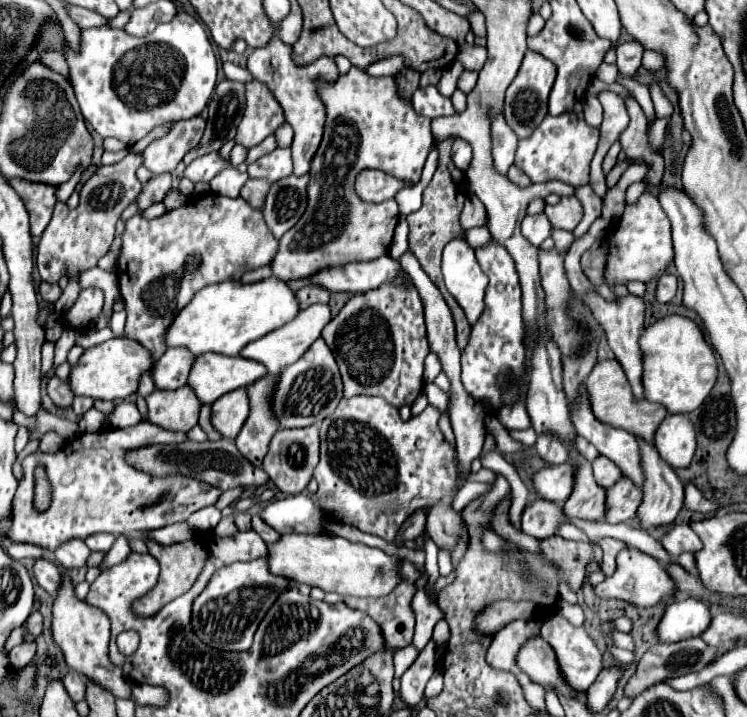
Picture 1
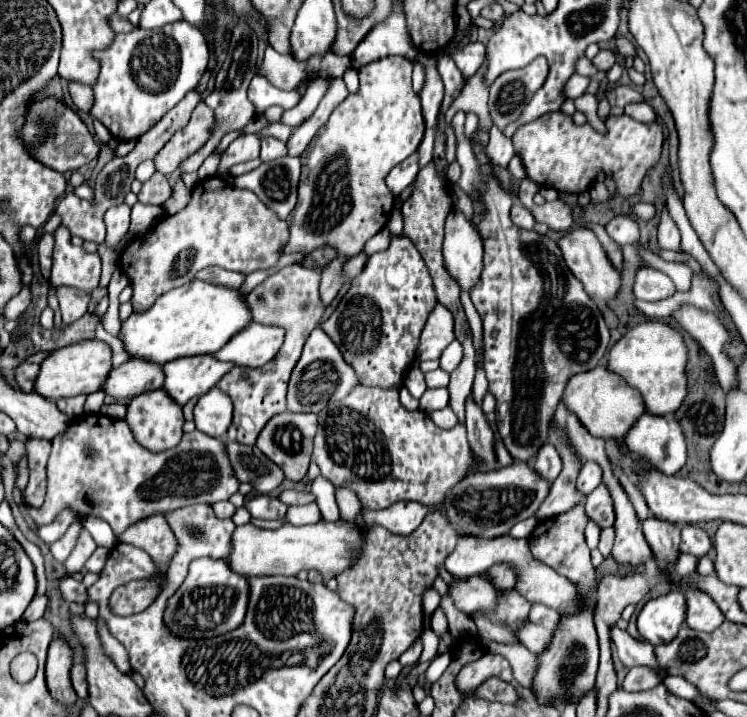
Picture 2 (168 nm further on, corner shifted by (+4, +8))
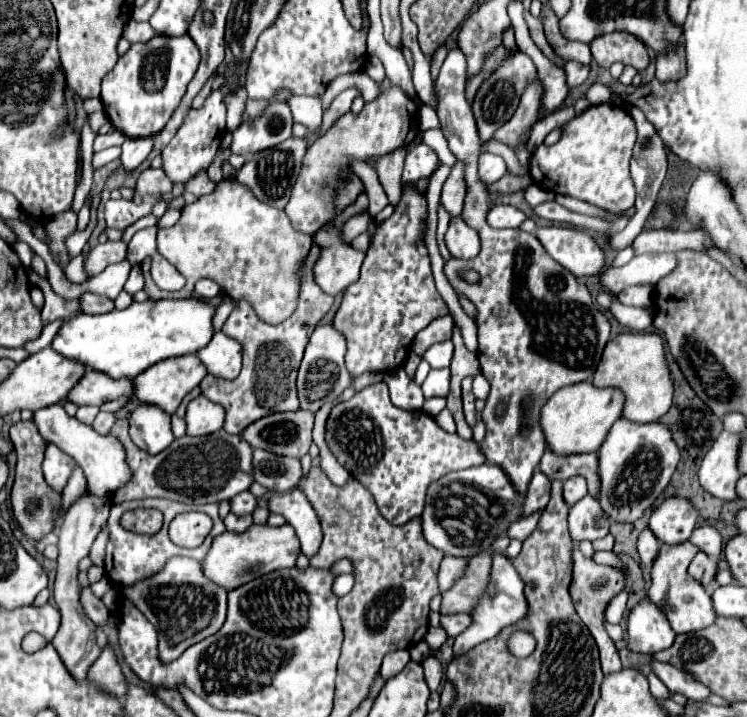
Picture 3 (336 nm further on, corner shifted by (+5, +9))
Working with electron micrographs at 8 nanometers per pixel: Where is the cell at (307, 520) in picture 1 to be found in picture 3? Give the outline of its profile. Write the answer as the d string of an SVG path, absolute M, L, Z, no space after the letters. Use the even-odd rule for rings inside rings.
M250 492L238 494L236 498L230 498L230 512L236 516L244 516L244 514L252 514L256 508L256 498Z

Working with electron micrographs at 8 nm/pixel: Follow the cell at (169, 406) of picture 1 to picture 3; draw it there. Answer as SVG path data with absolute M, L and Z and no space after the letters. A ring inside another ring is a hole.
M140 404L130 416L130 438L140 450L148 454L162 452L174 442L170 416L156 406Z

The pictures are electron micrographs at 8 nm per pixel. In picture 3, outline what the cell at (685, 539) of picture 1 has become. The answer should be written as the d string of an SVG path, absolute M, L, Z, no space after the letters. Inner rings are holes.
M704 524L704 526L696 528L696 530L692 532L690 540L692 540L702 552L706 552L710 558L714 558L714 560L720 558L720 552L722 552L722 536L720 536L720 532L718 532L714 526Z

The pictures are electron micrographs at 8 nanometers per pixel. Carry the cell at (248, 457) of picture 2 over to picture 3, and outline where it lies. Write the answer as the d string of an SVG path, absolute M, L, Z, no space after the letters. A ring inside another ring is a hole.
M254 450L254 478L272 492L288 492L302 478L302 466L298 458Z

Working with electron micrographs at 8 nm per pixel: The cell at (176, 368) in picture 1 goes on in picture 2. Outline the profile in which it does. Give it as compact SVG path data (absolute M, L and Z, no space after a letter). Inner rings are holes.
M131 359L119 369L111 371L105 383L105 391L113 399L123 401L145 391L159 389L161 379L165 379L165 375L161 375L161 367L157 367L157 363L145 363L145 359Z

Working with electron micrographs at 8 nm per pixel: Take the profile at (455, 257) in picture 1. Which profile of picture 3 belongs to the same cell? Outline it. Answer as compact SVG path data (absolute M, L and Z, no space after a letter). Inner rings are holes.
M454 216L450 220L450 228L444 240L452 258L470 260L470 258L476 258L476 254L480 252L480 238L476 230L472 230L460 216Z

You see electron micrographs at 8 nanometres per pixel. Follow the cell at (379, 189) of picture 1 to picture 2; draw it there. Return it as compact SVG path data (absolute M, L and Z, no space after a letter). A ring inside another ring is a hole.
M415 153L409 159L405 159L405 163L393 167L393 171L389 171L389 175L385 177L385 183L393 191L393 195L399 195L415 179L417 171L419 167L417 167L417 153Z

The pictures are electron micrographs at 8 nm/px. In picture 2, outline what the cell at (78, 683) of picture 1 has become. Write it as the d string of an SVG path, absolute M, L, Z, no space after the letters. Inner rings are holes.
M75 663L73 665L73 671L71 671L71 683L73 683L73 689L79 697L79 701L87 701L87 681L85 681L85 667L81 663Z

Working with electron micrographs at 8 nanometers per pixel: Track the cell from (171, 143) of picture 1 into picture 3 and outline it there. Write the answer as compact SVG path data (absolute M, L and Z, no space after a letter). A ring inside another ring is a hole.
M214 90L198 110L190 110L184 118L184 124L178 128L174 138L170 140L168 148L162 150L164 172L176 184L186 184L192 180L200 170L208 170L214 162L222 136L226 134L226 102L220 90Z

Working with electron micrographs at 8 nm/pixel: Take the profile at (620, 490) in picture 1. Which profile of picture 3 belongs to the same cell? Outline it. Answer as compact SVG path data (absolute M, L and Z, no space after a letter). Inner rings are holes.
M588 494L570 508L568 528L574 544L582 540L594 542L604 538L610 532L610 518L598 506L598 500Z

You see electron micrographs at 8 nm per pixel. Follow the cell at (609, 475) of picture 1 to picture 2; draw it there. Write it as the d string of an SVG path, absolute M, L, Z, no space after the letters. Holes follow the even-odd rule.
M583 463L577 479L577 489L589 495L599 483L601 483L601 467L597 467L597 463Z

